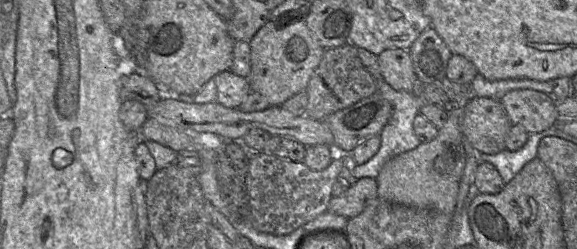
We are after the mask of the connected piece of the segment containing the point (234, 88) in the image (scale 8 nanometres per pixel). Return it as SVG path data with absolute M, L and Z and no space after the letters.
M231 69L217 74L213 79L217 86L216 101L227 108L239 108L251 92L249 80Z

